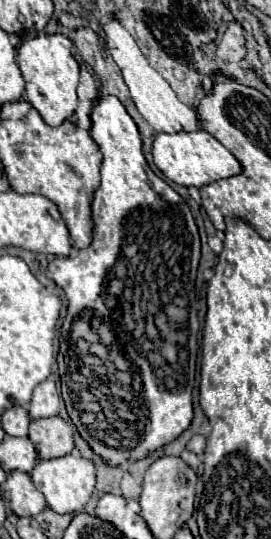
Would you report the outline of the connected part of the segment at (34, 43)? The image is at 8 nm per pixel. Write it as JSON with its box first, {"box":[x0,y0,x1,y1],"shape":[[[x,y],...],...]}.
{"box":[16,33,78,127],"shape":[[[42,33],[20,45],[16,63],[26,81],[26,101],[40,113],[40,117],[48,125],[58,127],[60,123],[64,123],[78,105],[78,97],[76,97],[78,61],[74,59],[70,39],[64,35]]]}

